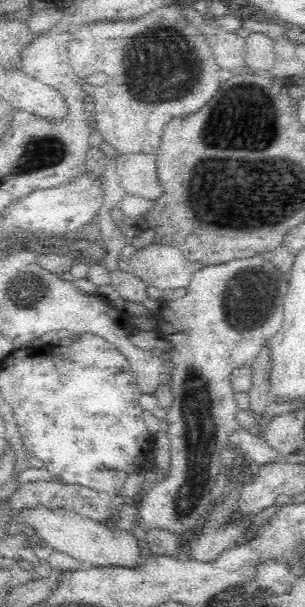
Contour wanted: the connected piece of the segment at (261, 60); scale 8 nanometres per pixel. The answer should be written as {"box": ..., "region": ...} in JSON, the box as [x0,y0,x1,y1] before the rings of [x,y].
{"box":[244,32,276,75],"region":[[[255,32],[246,38],[244,66],[252,70],[251,74],[266,75],[273,66],[276,56],[272,39],[261,32]]]}

